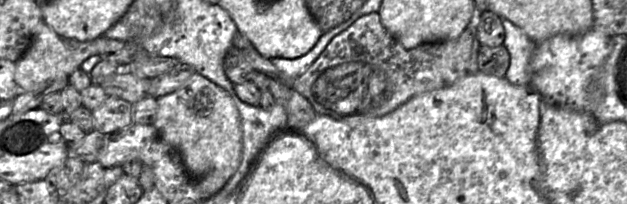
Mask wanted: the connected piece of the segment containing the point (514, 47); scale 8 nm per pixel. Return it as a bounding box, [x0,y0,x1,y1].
[501,18,536,86]

